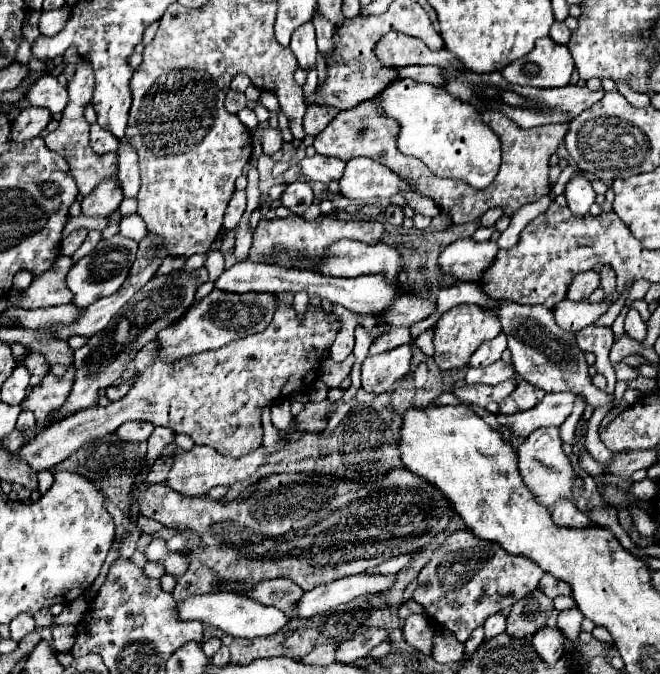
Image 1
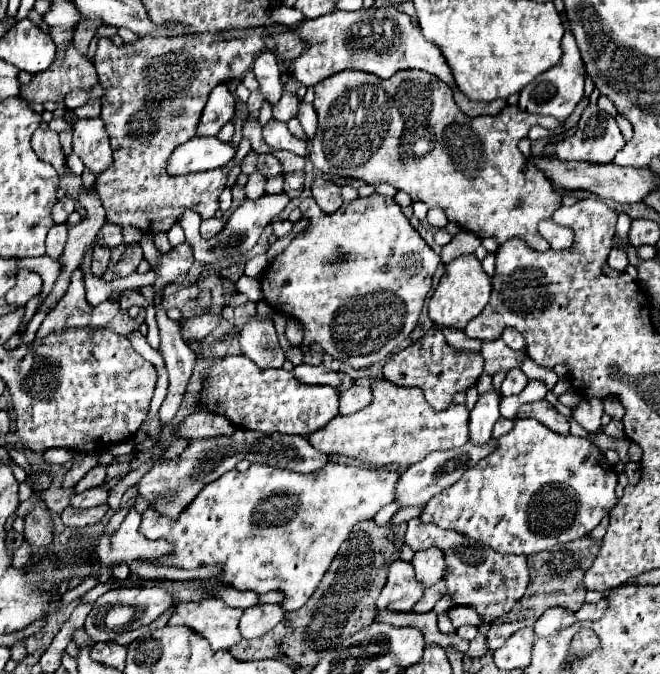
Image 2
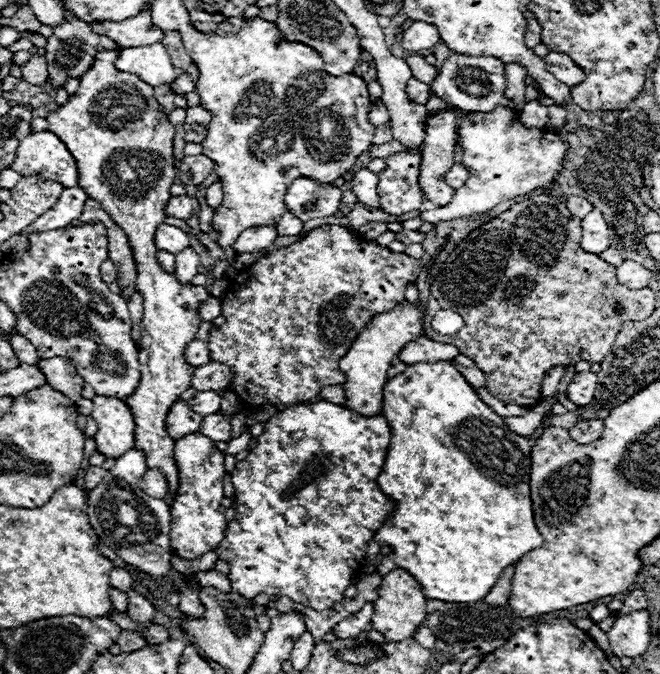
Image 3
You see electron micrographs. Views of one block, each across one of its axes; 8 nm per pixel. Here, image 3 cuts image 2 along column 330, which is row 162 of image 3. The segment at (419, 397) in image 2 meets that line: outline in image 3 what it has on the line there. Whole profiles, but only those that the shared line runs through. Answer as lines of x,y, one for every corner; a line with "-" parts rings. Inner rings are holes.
448,108
440,114
434,114
434,116
428,116
426,122
424,122
424,142
420,146
420,154
422,154
422,160
420,160
420,176
418,176
418,182
420,182
420,188
424,192
424,196
434,202
436,206
446,206
452,198
454,198
454,190
446,184
444,180
444,174
452,168
454,164
454,148
456,148
456,138
458,138
458,110
454,108

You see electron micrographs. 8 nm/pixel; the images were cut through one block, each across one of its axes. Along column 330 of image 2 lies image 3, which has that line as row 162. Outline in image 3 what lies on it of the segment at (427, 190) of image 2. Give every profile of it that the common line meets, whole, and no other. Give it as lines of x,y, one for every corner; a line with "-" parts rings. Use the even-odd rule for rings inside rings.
98,52
98,60
94,60
94,68
90,72
82,74
80,88
74,96
68,98
64,106
58,106
54,112
46,116
50,124
50,132
54,132
70,150
78,164
78,186
86,192
88,198
102,204
102,208
110,214
110,218
124,230
124,234
130,240
130,248
134,252
136,262
136,290
142,294
144,302
144,318
142,318
142,338
140,338
140,362
142,362
142,380
138,384
138,390
126,400
126,404
132,410
136,430
134,440
136,448
144,452
148,468
158,468
170,480
170,496
166,496
166,502
170,504
176,488
178,488
178,468
174,462
174,440
166,432
166,414
170,406
178,400
178,394
190,388
190,376
192,370
184,362
184,348
188,342
196,338
198,326
202,322
200,318
200,304
208,300
208,292
204,286
190,286
182,288
178,280
174,280
172,274
166,274
160,270
156,262
156,246
154,246
154,232
164,222
164,206
170,200
170,188
176,178
176,160
172,154
172,138
174,138
174,126
168,122
166,114
162,112
162,106
158,104
154,96
154,88
146,82
142,82
134,74
126,74
114,68
118,52

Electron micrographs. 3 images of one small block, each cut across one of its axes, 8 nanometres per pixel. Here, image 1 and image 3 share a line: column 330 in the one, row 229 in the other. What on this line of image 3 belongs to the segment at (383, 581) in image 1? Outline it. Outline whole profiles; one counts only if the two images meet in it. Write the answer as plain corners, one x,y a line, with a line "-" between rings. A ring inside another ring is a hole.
594,208
590,214
582,218
582,250
590,254
604,252
610,246
610,234
608,234
608,224
602,218
602,212

